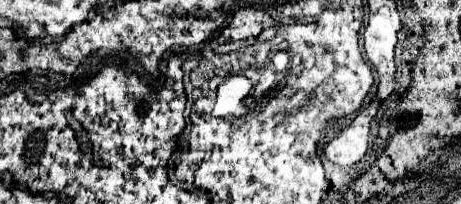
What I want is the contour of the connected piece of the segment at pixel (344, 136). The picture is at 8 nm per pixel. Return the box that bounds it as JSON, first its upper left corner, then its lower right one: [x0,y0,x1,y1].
[324,101,380,167]

